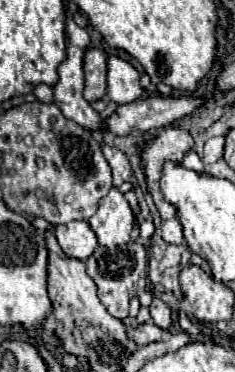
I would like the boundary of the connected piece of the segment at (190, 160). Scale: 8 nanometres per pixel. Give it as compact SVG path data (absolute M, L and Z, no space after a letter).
M194 150L186 152L186 156L184 156L182 164L184 164L184 168L192 168L192 170L196 170L196 172L204 172L204 166L202 166L202 160L198 158L198 154L196 154Z

